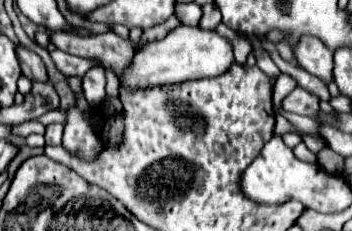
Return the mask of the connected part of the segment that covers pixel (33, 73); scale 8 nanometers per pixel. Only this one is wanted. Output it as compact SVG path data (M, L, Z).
M19 47L19 65L21 65L21 71L25 77L29 77L33 83L41 81L41 83L47 83L49 81L49 75L47 75L47 69L41 61L39 55L35 55L33 51L25 49L25 47Z

